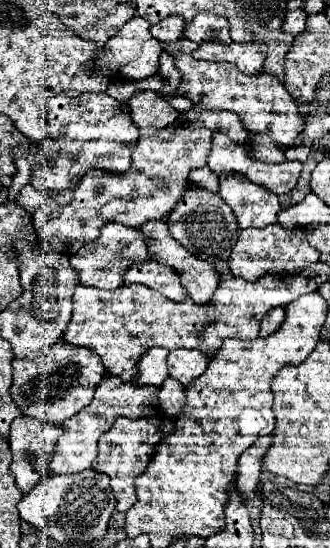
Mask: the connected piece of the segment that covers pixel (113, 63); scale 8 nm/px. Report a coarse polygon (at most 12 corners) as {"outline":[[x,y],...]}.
{"outline":[[134,16],[94,68],[110,78],[154,76],[162,46]]}

